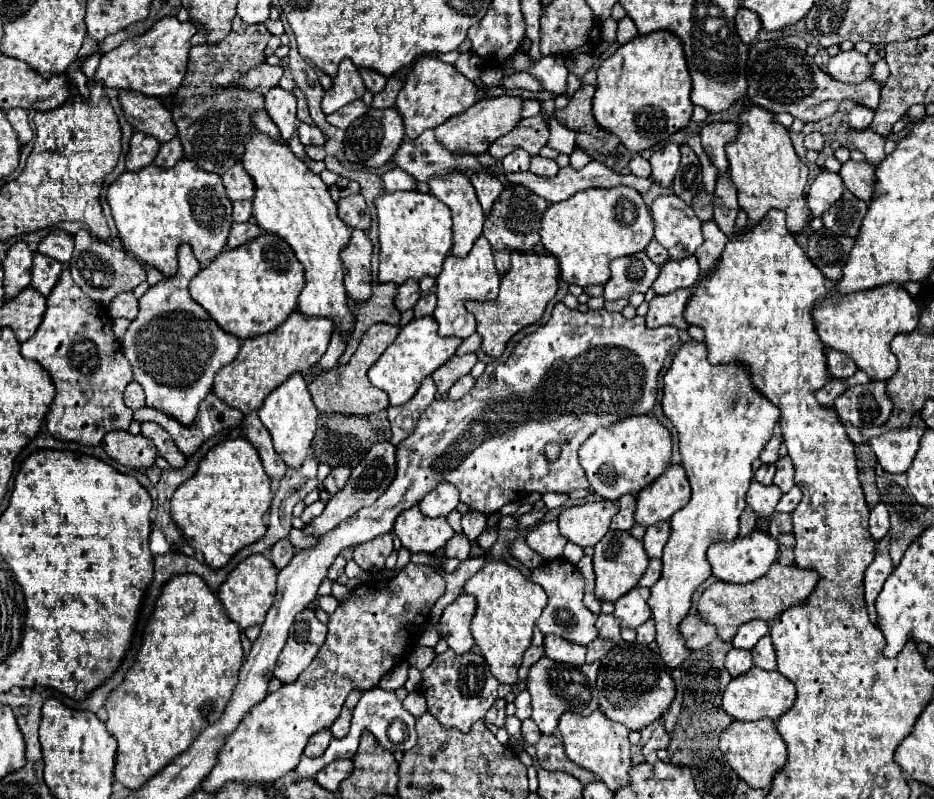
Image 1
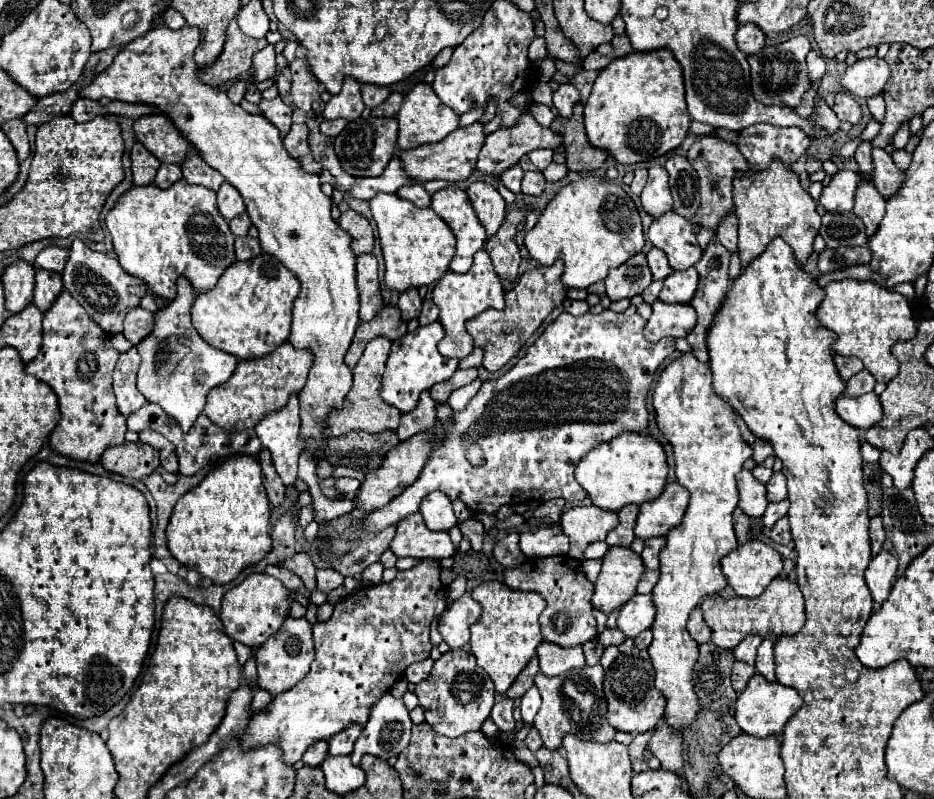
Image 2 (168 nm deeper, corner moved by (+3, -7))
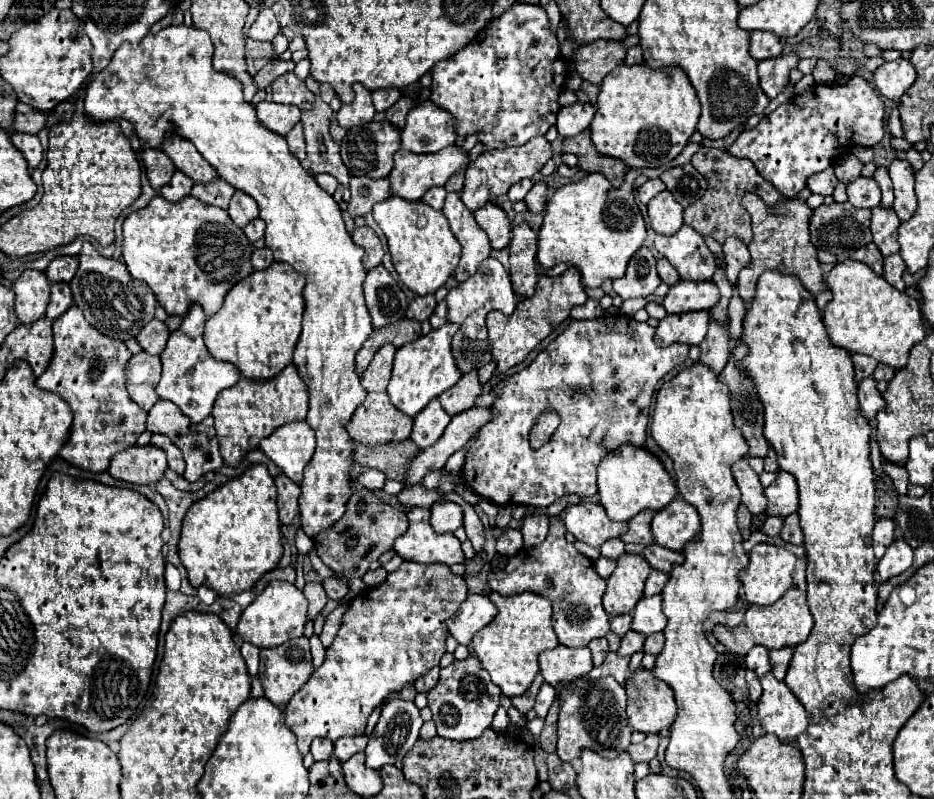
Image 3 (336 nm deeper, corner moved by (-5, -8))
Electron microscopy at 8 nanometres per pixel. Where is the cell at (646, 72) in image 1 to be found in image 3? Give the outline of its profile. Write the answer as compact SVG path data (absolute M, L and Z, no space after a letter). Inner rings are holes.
M635 64L635 66L617 66L613 68L603 84L601 92L597 96L597 112L591 120L591 140L597 148L597 152L605 156L613 156L623 160L629 168L657 168L661 164L671 162L681 150L687 146L691 134L697 128L699 120L699 100L695 90L691 88L689 78L681 68L669 66L669 68L649 68L647 64Z

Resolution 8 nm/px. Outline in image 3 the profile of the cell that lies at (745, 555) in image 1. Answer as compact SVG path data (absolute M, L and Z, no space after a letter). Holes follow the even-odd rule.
M757 544L749 552L749 566L739 580L751 604L773 604L793 586L795 556L773 544Z

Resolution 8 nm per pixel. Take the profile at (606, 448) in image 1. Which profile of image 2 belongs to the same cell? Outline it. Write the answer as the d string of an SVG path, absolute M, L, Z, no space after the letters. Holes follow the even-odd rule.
M625 433L585 455L577 465L575 475L593 505L617 513L625 505L643 505L657 499L665 487L667 471L665 451L653 437L647 433Z

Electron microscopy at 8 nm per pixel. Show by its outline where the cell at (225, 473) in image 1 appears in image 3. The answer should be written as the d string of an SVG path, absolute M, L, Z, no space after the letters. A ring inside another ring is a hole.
M265 464L249 466L241 476L227 480L223 486L201 498L185 514L185 524L181 528L179 558L187 568L189 582L197 588L201 584L213 588L217 594L237 594L249 590L265 572L273 570L283 554L281 544L281 522L275 504L275 484Z

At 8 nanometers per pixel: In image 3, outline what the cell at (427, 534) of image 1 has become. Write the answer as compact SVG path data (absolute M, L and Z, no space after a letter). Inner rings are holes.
M409 508L409 530L395 540L393 548L403 560L433 564L441 562L447 566L465 562L465 554L461 550L461 542L455 534L437 534L429 524L427 508Z

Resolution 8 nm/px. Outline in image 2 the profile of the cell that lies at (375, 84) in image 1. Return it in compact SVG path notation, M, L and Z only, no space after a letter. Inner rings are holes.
M361 85L361 95L363 95L363 103L373 109L377 105L381 105L387 97L389 97L389 87L377 87L377 85Z

